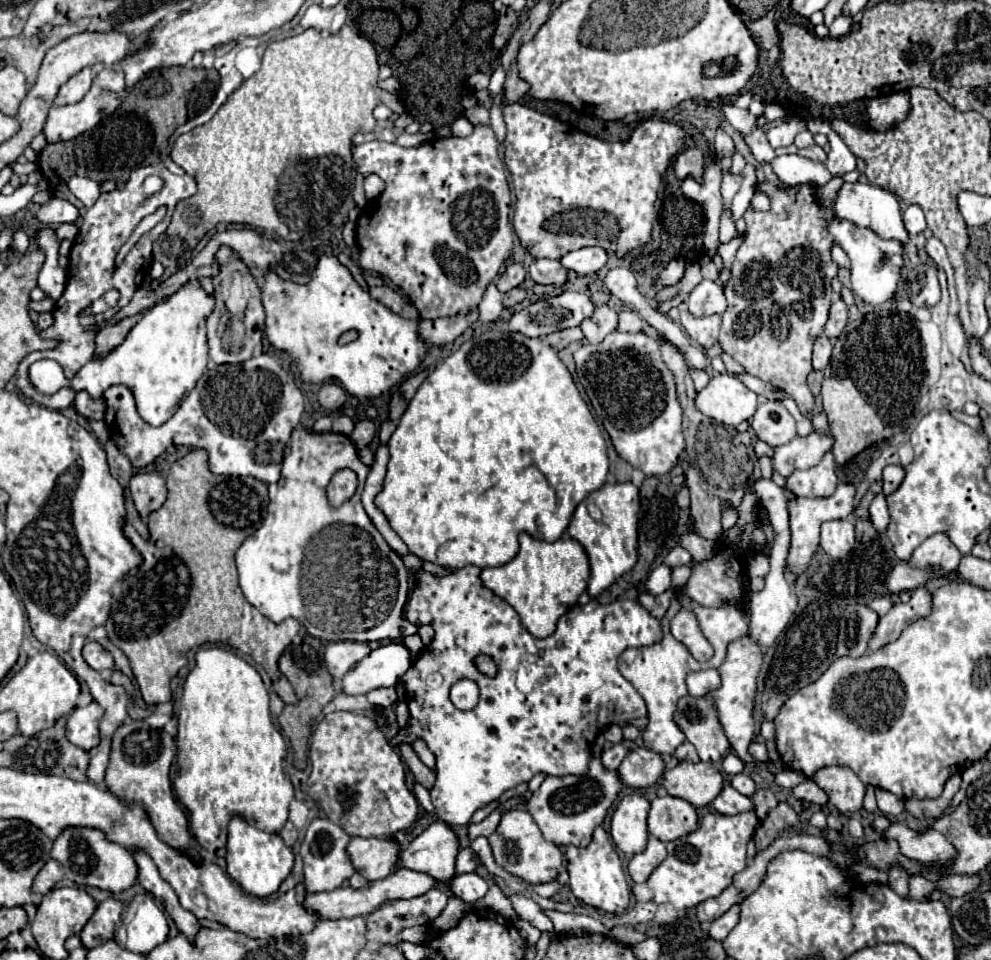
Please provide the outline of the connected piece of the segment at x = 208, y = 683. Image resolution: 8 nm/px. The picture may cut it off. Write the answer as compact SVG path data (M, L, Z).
M211 646L201 648L195 654L195 668L189 672L179 712L179 734L177 734L177 778L173 782L179 802L189 812L189 824L197 842L215 852L225 848L227 824L233 816L245 818L251 826L277 834L287 822L289 802L293 800L293 784L287 776L285 754L287 746L281 732L273 726L269 714L269 694L263 686L259 672L233 654L231 650Z

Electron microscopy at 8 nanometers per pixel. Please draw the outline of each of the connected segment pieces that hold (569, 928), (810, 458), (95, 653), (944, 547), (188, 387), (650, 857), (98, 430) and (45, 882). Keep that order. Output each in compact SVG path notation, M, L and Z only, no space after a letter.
M547 912L547 916L555 924L555 932L561 934L607 934L607 928L591 918L581 914L565 914L565 912Z
M811 432L809 436L801 438L797 436L789 444L777 446L773 454L773 470L781 476L789 476L795 470L805 470L815 466L819 458L823 458L825 452L829 452L833 446L831 436L821 436L817 432Z
M87 642L87 644L85 644L85 648L83 648L83 658L85 658L85 662L87 662L93 670L97 670L97 672L113 668L113 656L111 656L101 644L97 644L97 642Z
M937 532L913 552L909 564L915 568L941 566L945 572L951 572L959 566L959 560L961 560L961 552L955 548L949 536L945 532Z
M187 282L173 296L147 310L143 320L127 334L125 342L107 358L85 364L69 386L77 392L87 390L93 398L101 398L103 390L109 386L125 384L135 396L141 418L151 426L165 424L175 414L183 396L195 388L197 380L207 370L205 320L213 306L213 294L209 294L199 282Z
M651 836L647 850L641 854L635 854L633 860L629 862L629 874L633 882L645 882L651 876L651 872L665 860L665 856L667 856L665 844L659 838Z
M87 420L87 422L89 422L89 426L91 426L91 430L93 430L93 434L99 438L99 442L105 444L105 442L109 440L109 434L107 434L107 426L105 426L105 422L103 422L103 420Z
M49 860L43 870L37 874L35 882L33 882L33 892L37 894L47 894L59 880L63 878L63 868L59 862L55 860Z

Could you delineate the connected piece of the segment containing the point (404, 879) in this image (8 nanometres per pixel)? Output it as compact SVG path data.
M399 868L393 874L389 874L383 880L375 880L369 882L367 886L355 890L355 888L337 888L333 892L321 892L321 894L309 894L305 898L305 906L313 912L317 912L323 920L331 920L331 918L353 918L353 916L365 916L371 914L371 910L375 910L377 906L381 906L385 900L395 900L395 898L415 898L419 894L425 894L427 890L431 890L435 886L435 878L431 878L429 874L421 874L421 872L413 872L409 868Z

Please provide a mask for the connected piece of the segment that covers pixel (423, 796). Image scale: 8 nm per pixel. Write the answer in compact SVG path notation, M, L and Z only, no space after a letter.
M415 784L415 796L417 796L417 802L427 810L427 812L433 812L433 804L431 804L431 796L429 792L421 786L421 784Z

